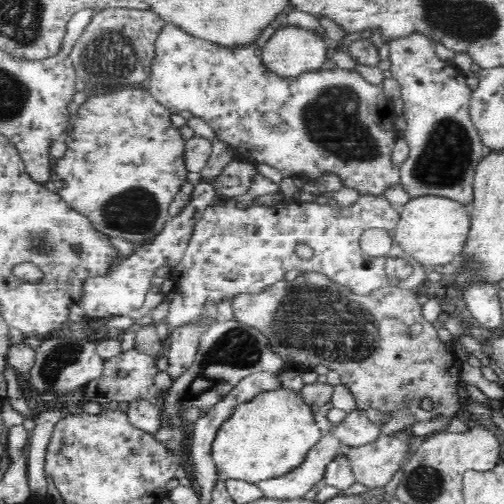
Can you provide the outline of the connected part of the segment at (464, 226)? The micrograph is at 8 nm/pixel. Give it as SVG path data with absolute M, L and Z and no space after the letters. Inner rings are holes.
M431 194L410 196L406 204L398 208L399 216L393 230L393 242L404 254L412 256L426 269L455 262L462 252L469 234L469 210L455 200Z

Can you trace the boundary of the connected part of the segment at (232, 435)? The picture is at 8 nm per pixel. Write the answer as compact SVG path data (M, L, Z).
M283 387L263 390L250 400L237 404L234 412L222 423L211 444L213 461L222 469L226 478L258 483L277 477L290 470L302 458L303 452L321 435L313 414L313 409L304 403L300 392Z

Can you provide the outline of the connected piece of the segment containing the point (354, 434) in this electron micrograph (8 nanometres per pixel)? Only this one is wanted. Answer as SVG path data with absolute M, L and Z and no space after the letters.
M358 408L348 411L341 422L332 427L334 433L342 443L350 446L368 444L378 438L383 430L372 423L363 410Z

